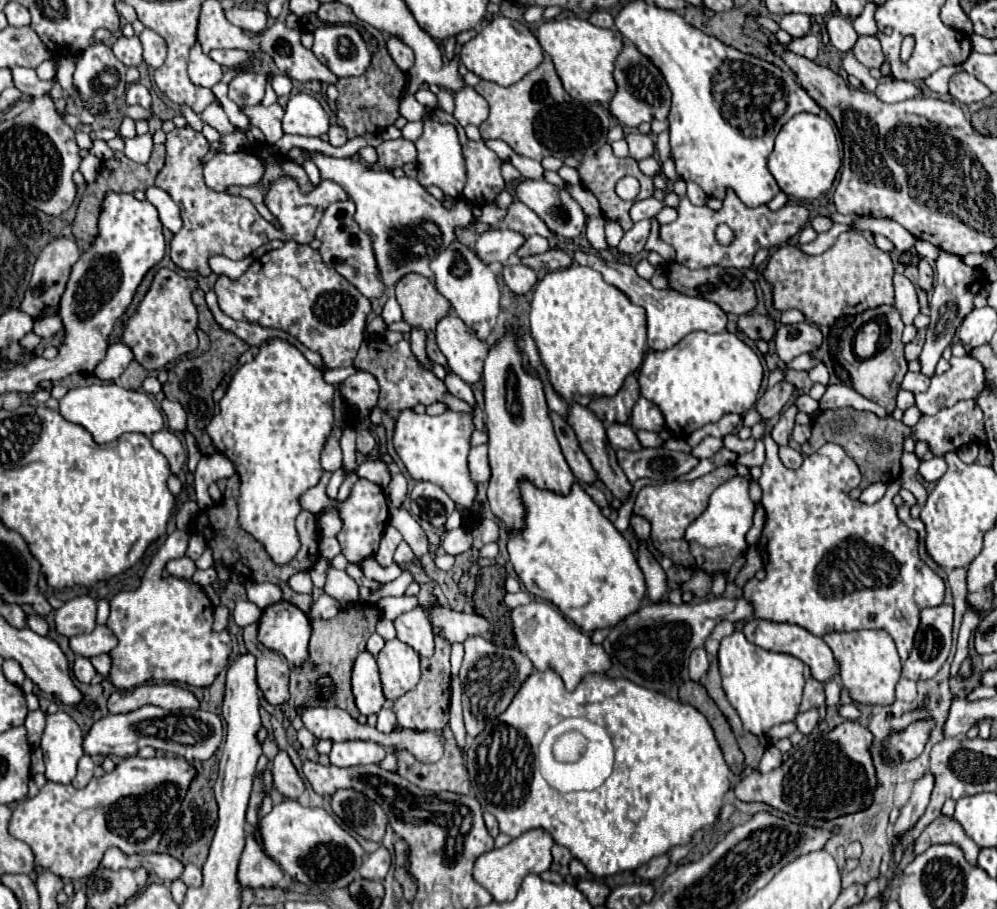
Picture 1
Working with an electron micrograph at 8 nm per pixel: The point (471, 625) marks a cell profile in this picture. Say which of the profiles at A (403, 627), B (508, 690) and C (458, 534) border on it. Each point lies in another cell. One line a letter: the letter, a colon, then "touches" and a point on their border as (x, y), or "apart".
A: touches (428, 618)
B: touches (476, 635)
C: apart

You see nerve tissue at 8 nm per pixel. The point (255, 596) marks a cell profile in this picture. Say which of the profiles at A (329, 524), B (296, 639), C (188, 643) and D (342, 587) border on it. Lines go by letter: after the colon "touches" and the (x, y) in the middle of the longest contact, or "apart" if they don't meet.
A: apart
B: touches (272, 603)
C: apart
D: apart

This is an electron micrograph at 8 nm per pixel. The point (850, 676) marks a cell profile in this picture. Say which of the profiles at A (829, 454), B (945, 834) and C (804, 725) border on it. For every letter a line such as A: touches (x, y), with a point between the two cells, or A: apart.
A: touches (871, 629)
B: apart
C: apart

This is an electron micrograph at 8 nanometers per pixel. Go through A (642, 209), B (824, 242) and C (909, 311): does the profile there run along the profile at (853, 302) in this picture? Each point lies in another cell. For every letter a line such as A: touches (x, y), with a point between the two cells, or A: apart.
A: apart
B: touches (823, 251)
C: touches (893, 287)

